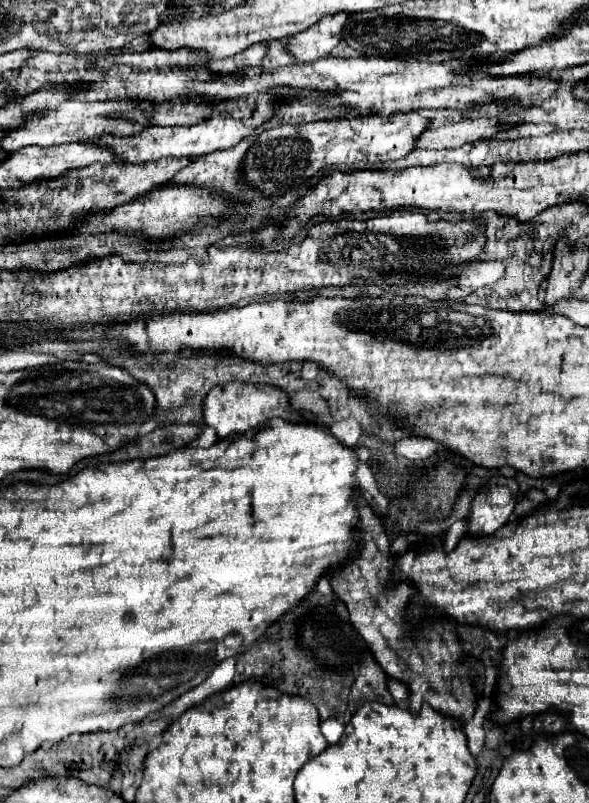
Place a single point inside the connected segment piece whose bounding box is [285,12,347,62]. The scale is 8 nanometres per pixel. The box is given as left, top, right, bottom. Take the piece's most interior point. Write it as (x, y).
(318, 41)

